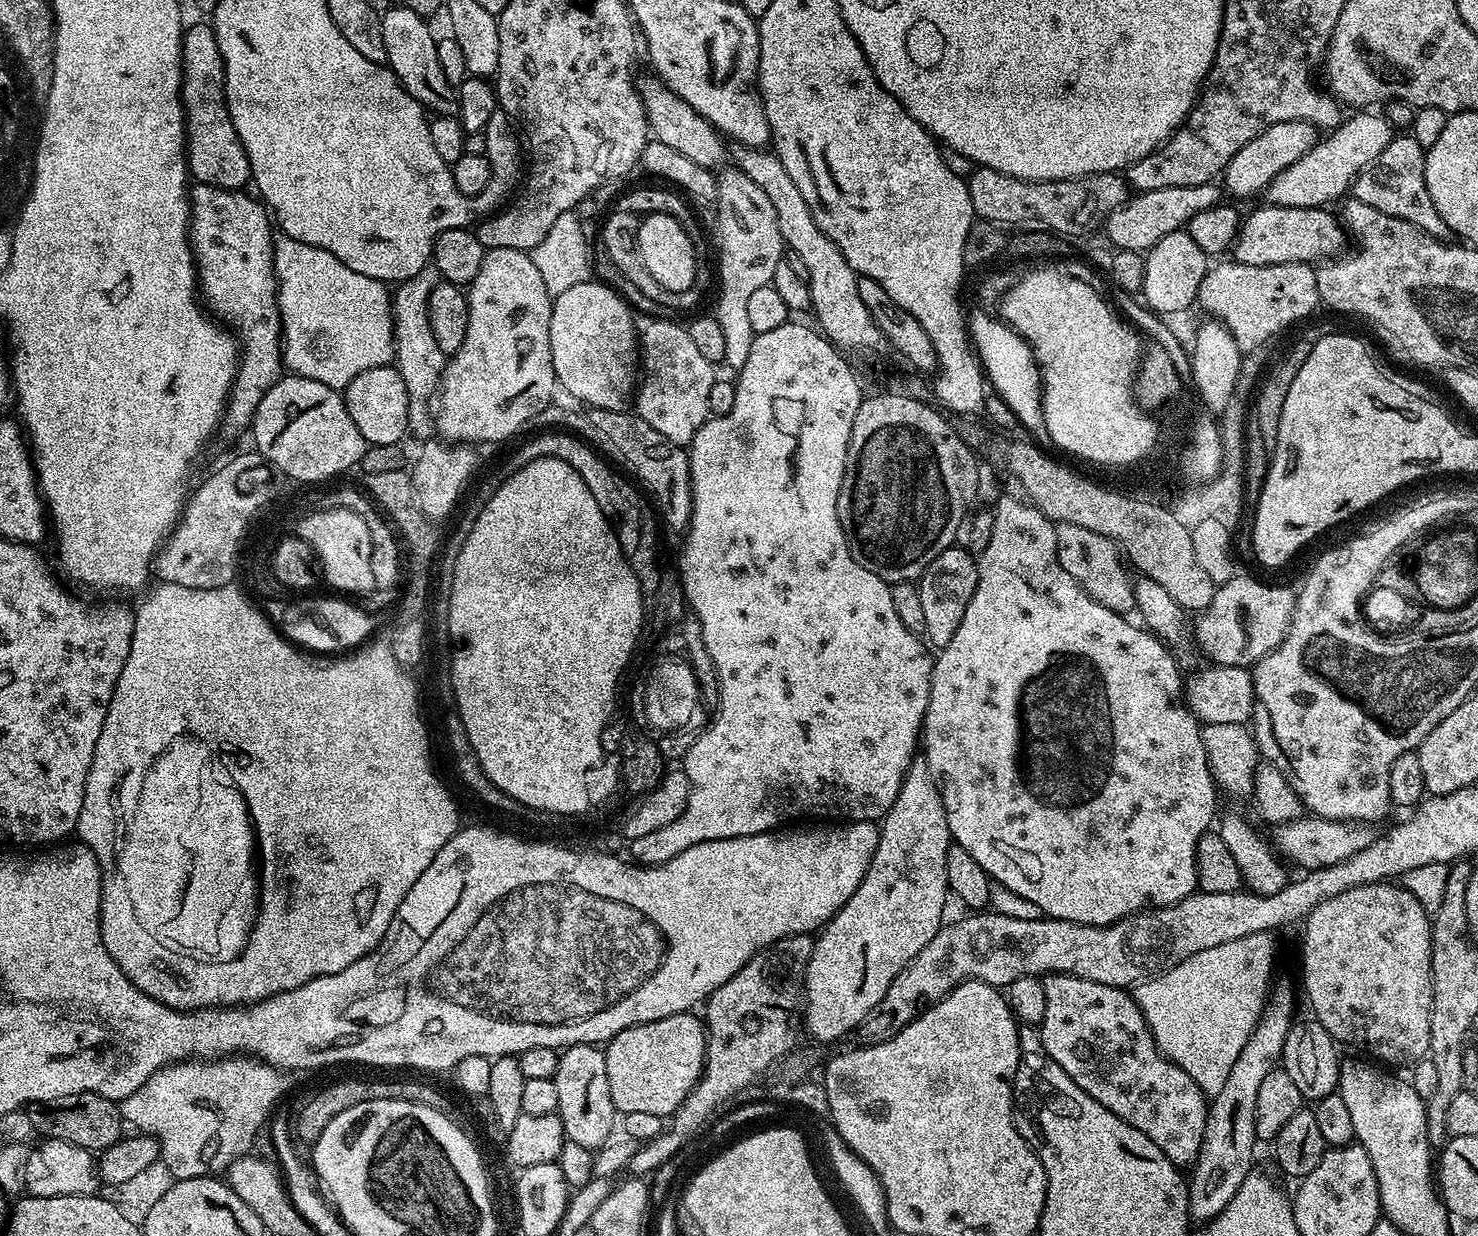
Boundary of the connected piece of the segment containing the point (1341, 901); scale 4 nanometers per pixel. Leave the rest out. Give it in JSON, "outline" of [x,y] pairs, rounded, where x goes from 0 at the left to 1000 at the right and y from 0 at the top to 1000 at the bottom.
{"outline":[[[945,714],[922,715],[914,718],[909,723],[905,723],[889,733],[881,750],[882,803],[888,815],[887,821],[901,837],[905,845],[913,845],[913,847],[924,851],[920,853],[936,862],[955,862],[959,858],[964,857],[968,846],[969,816],[969,746],[968,738],[963,735],[962,730],[955,720]]]}

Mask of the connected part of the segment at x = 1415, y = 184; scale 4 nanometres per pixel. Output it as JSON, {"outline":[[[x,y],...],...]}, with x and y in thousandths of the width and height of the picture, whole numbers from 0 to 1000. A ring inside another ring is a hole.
{"outline":[[[955,108],[945,109],[931,130],[917,143],[913,159],[924,163],[924,167],[930,167],[930,170],[935,170],[935,173],[940,173],[940,176],[949,176],[949,180],[954,180],[954,183],[959,183],[959,186],[965,189],[980,194],[983,190],[981,183],[976,180],[976,173],[973,173],[968,154],[965,154],[964,125],[965,121]]]}

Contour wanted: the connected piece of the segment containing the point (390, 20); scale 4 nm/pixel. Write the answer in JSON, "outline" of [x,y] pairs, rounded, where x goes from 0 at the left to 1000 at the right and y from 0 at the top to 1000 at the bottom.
{"outline":[[[266,5],[257,15],[258,24],[258,35],[261,37],[263,44],[262,54],[272,66],[272,70],[288,88],[298,91],[300,94],[308,95],[310,91],[310,74],[303,66],[302,59],[299,57],[299,53],[296,50],[296,30],[292,29],[292,23],[289,19],[285,11]]]}

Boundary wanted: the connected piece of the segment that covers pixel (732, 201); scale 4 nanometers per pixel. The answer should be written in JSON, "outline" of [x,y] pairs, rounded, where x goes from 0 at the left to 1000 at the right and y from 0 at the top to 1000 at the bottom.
{"outline":[[[495,134],[486,140],[483,167],[484,188],[487,190],[487,240],[484,243],[483,255],[488,265],[489,294],[493,294],[495,299],[500,299],[505,296],[510,271],[505,255],[506,242],[516,235],[516,231],[522,230],[524,215],[531,210],[532,201],[526,186],[526,173],[524,173],[521,160],[500,136]]]}

